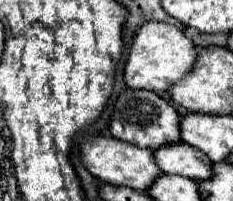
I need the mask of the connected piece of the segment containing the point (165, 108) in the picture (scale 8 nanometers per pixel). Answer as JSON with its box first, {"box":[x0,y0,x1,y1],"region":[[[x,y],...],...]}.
{"box":[109,89,181,149],"region":[[[125,89],[113,107],[109,131],[115,139],[133,143],[137,147],[147,147],[147,149],[157,149],[165,143],[177,143],[181,139],[179,137],[179,113],[153,91]]]}

